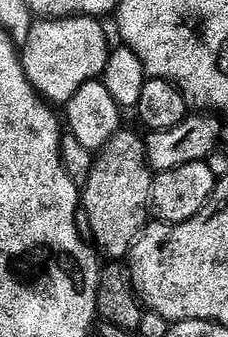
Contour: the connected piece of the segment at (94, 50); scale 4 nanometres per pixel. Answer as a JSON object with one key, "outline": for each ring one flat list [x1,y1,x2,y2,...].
{"outline":[[70,16,33,24,22,45,23,63,30,84,47,102,66,105,84,84,103,76,112,47,101,23,93,16]]}

